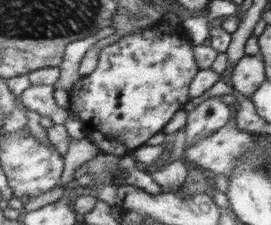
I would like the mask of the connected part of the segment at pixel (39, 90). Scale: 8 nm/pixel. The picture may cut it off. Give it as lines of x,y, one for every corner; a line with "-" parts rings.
31,84
20,95
19,103
39,116
49,116
54,124
64,125
68,119
67,109
56,105
54,84

